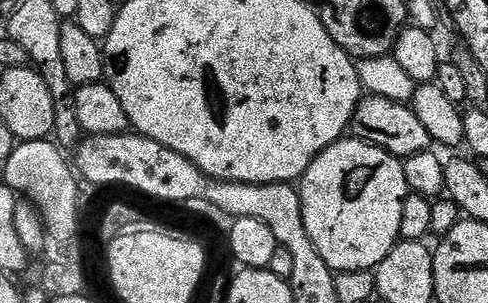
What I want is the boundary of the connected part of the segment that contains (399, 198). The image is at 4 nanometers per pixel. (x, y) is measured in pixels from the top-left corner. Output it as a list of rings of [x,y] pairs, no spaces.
[[[343,139],[332,143],[327,149],[320,151],[320,155],[316,155],[316,159],[312,159],[308,171],[301,179],[300,192],[302,210],[304,211],[304,227],[308,227],[308,235],[311,237],[312,243],[316,243],[316,251],[320,251],[320,259],[324,259],[324,263],[328,263],[328,267],[335,273],[343,273],[344,271],[364,271],[365,269],[373,271],[377,269],[384,259],[384,255],[388,255],[388,251],[392,251],[392,247],[398,244],[400,240],[400,215],[404,212],[404,199],[411,190],[408,183],[405,182],[404,165],[399,158],[393,157],[388,151],[370,145],[366,141]]]

